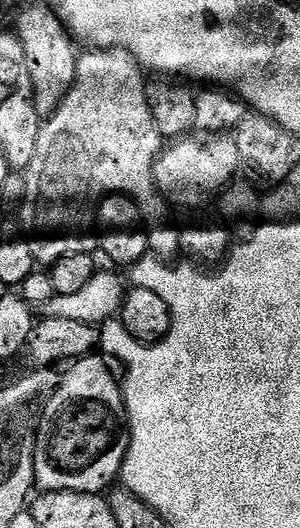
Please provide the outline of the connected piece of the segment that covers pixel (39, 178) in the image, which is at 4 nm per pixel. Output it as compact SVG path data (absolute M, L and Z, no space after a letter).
M120 47L88 49L85 52L76 60L76 76L70 93L66 93L62 105L41 122L34 161L30 161L27 171L23 172L26 193L18 208L18 216L24 226L23 234L28 238L30 253L34 253L40 265L51 265L75 255L92 255L97 250L94 212L105 197L119 193L145 205L158 195L152 181L152 170L162 150L162 140L154 126L154 113L144 92L145 72L139 61Z

